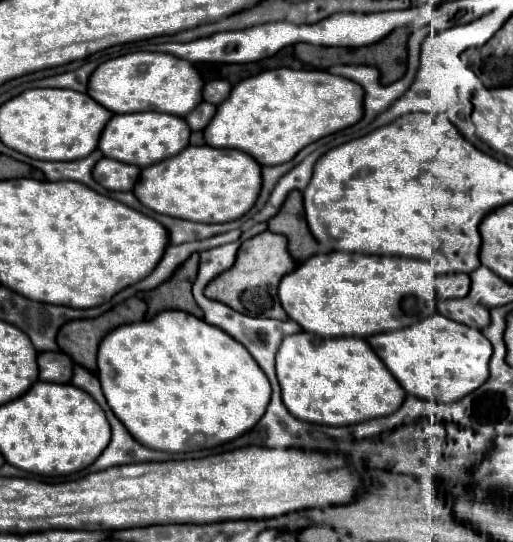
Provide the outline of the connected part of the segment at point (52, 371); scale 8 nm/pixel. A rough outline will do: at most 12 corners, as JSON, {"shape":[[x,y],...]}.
{"shape":[[41,352],[39,380],[71,382],[75,364],[65,352]]}

